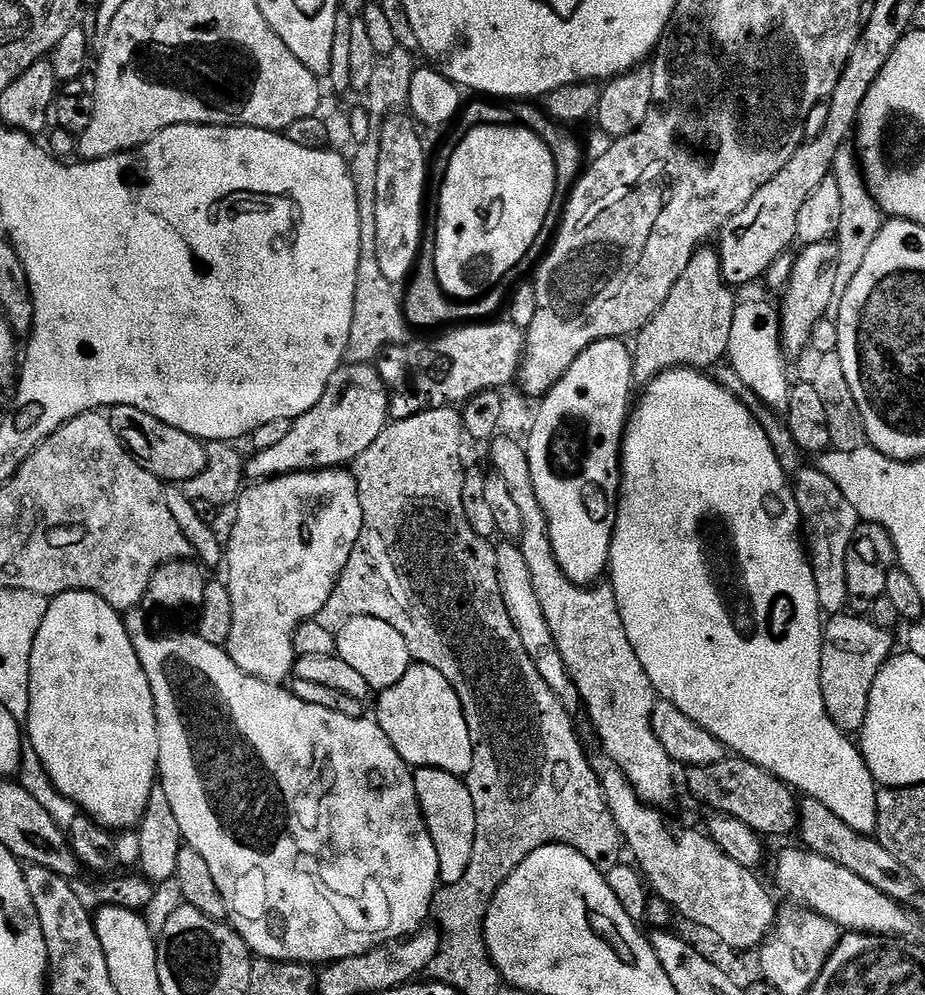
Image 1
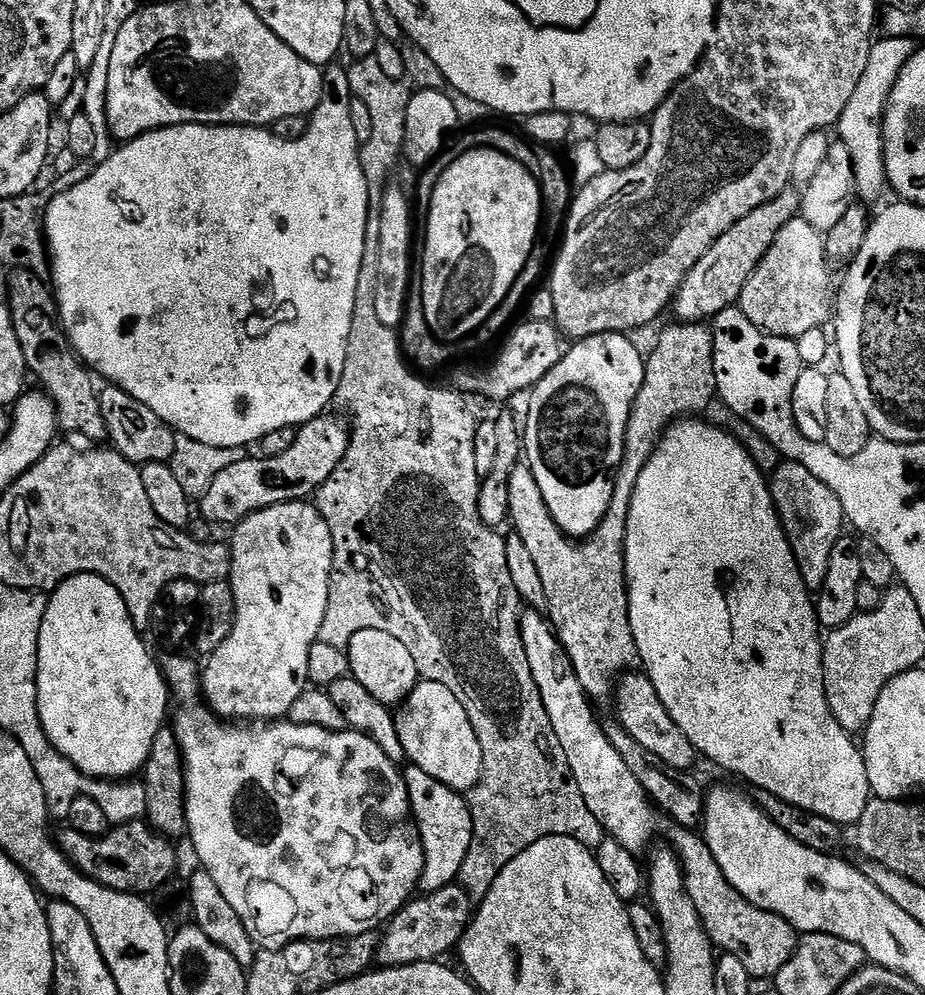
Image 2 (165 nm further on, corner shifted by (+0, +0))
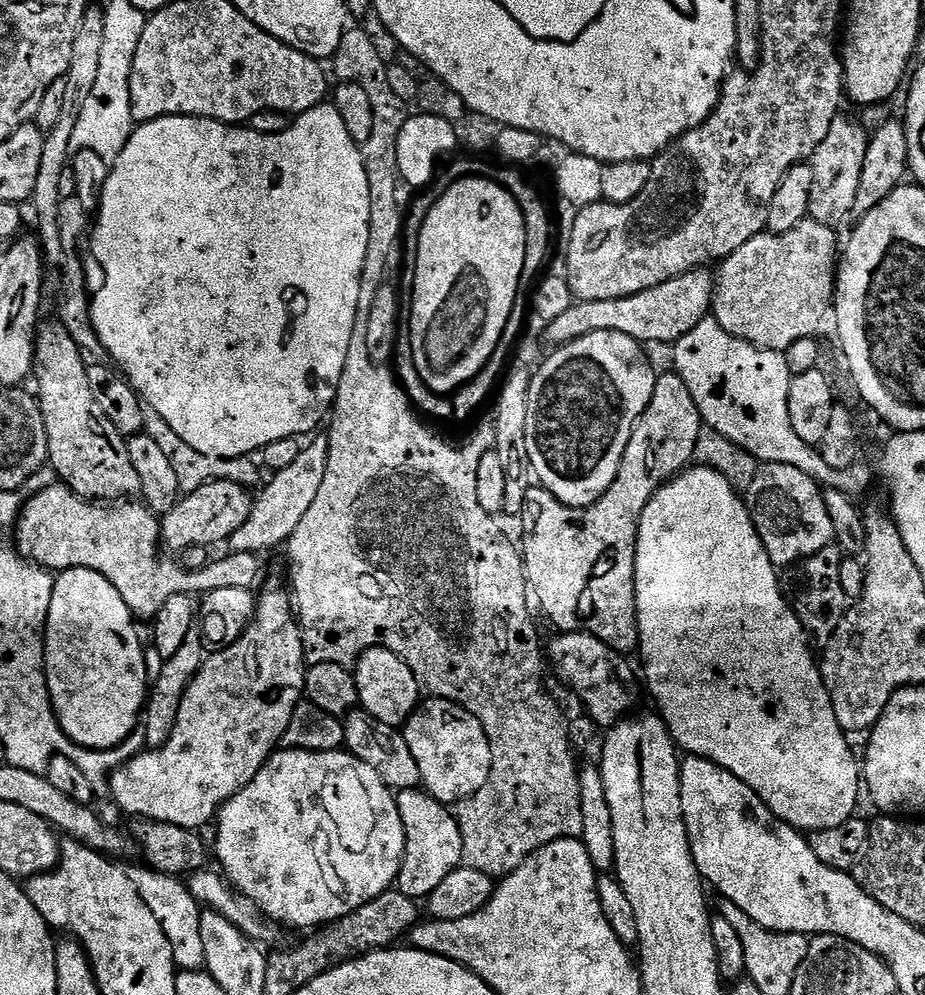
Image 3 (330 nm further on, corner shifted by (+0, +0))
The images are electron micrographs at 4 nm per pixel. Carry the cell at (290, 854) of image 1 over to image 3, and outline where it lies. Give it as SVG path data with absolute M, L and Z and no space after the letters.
M284 748L273 752L272 757L262 766L262 770L258 770L254 782L250 782L250 786L246 786L238 794L234 794L234 798L224 803L224 807L218 813L219 824L220 829L216 832L216 856L220 859L219 867L223 875L237 892L250 898L250 902L254 902L254 906L277 926L289 924L292 928L316 930L321 926L337 923L351 912L357 912L362 906L366 906L366 902L378 898L378 894L389 891L395 885L404 861L406 834L402 826L402 814L398 814L393 789L388 788L386 782L382 782L374 766L366 766L366 762L362 762L347 750L307 752L301 748Z

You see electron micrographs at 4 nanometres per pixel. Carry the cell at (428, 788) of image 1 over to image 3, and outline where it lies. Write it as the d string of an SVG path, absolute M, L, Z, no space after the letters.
M407 788L395 793L398 814L402 814L402 826L406 834L404 861L395 887L411 900L423 901L455 868L462 864L462 834L453 809L438 802L426 790Z

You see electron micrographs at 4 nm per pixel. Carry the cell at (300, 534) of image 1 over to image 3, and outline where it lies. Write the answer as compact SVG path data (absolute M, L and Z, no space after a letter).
M260 592L258 603L256 605L256 617L252 619L243 636L238 637L234 643L227 644L225 648L213 651L205 659L204 665L198 670L198 674L190 682L190 686L186 690L186 694L182 698L182 706L178 710L178 722L174 722L174 734L170 734L170 738L161 748L145 750L137 754L133 760L124 764L123 768L113 771L110 776L110 796L116 799L116 804L131 818L139 818L141 820L157 820L158 822L166 822L170 826L182 826L183 828L191 828L193 830L204 830L208 823L217 819L218 813L224 807L230 798L234 798L234 794L238 794L246 786L250 786L250 782L254 782L254 778L258 774L258 770L262 770L265 762L272 757L272 753L281 747L286 730L290 726L290 722L294 718L294 710L296 705L301 703L304 691L304 673L306 671L306 661L304 658L304 634L300 631L300 621L294 611L294 600L291 595L288 596L284 592Z

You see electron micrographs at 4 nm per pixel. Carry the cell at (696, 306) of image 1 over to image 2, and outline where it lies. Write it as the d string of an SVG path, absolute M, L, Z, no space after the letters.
M672 322L657 338L652 353L647 353L644 381L630 410L624 457L616 474L616 489L608 513L583 542L565 536L556 525L528 463L521 462L512 467L508 511L511 527L516 527L513 528L515 535L526 542L534 557L534 566L538 566L546 590L550 623L578 674L578 682L582 682L582 690L593 702L611 701L617 678L633 671L640 659L628 617L628 579L624 569L628 511L638 474L642 474L669 424L681 418L695 417L713 403L716 387L713 354L712 330L704 322Z

